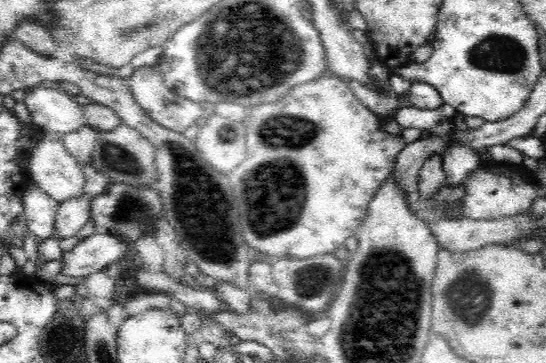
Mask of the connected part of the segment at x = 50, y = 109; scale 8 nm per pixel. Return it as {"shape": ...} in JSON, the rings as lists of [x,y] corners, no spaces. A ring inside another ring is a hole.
{"shape":[[[36,86],[27,91],[24,102],[32,124],[43,132],[68,134],[86,125],[82,102],[58,89]]]}

